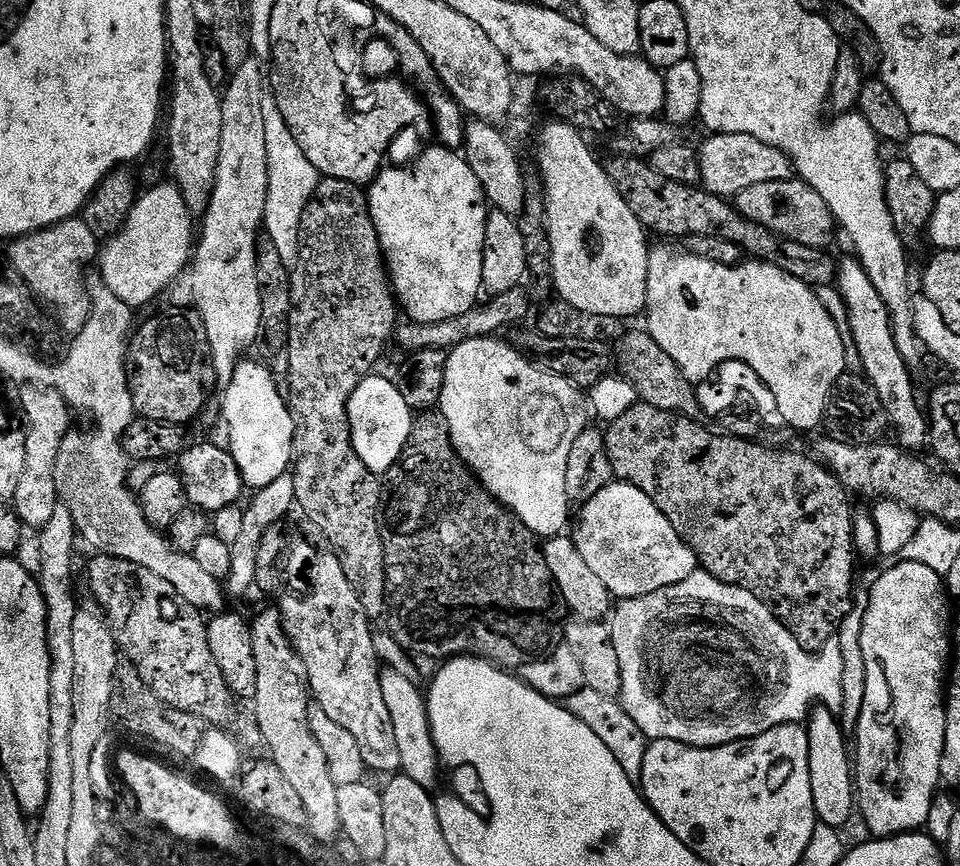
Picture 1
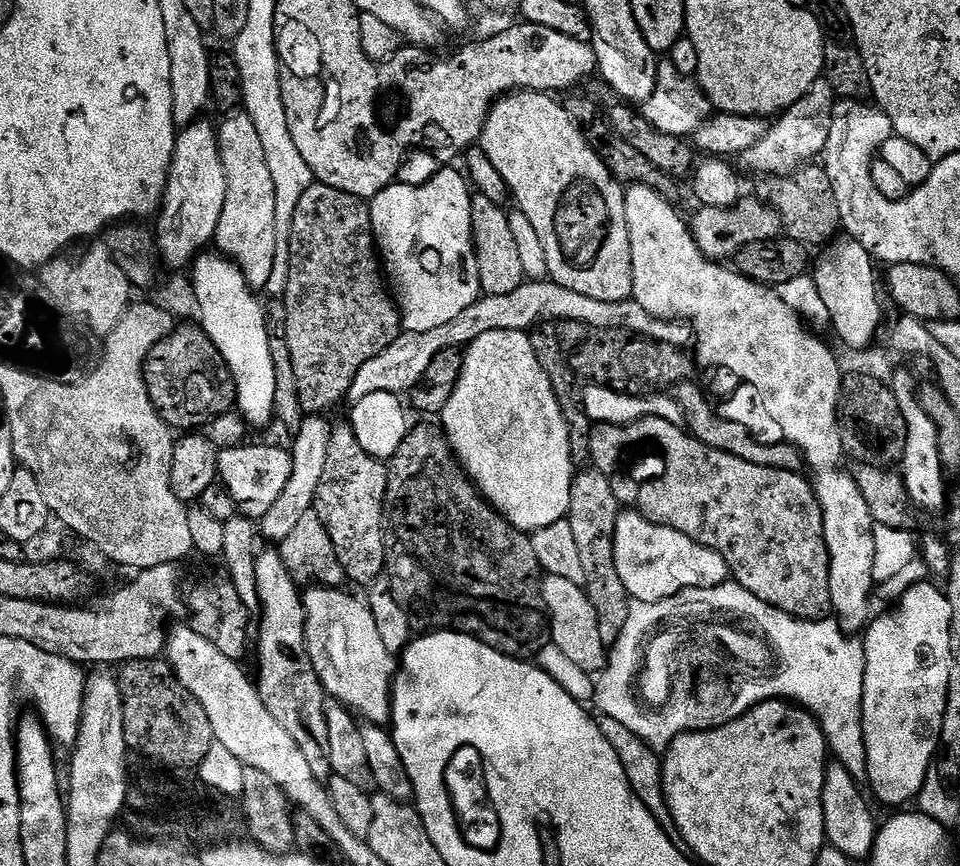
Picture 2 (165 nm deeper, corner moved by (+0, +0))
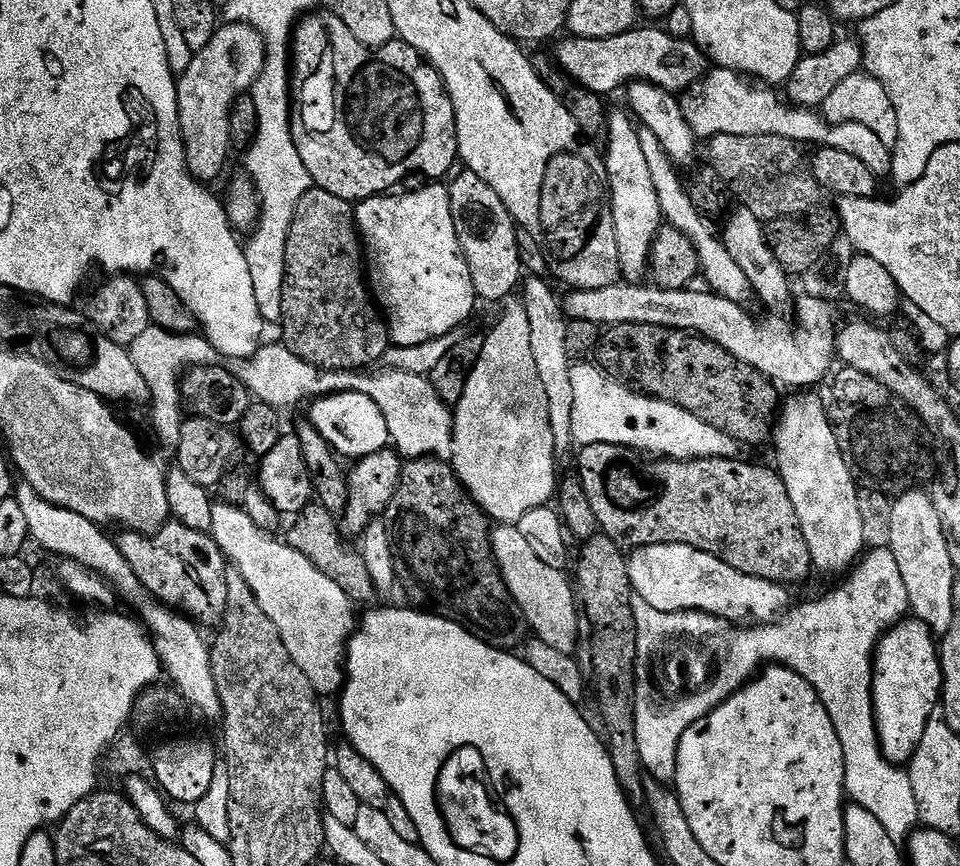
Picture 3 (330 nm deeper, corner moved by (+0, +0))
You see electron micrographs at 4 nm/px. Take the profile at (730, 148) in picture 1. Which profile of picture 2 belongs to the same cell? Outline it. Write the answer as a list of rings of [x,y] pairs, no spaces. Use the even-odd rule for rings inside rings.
[[[823,78],[816,80],[814,86],[810,86],[810,90],[801,100],[794,102],[794,106],[790,106],[786,112],[779,113],[769,123],[768,133],[766,138],[762,138],[762,142],[750,146],[750,150],[739,156],[739,167],[745,173],[753,172],[756,178],[763,178],[790,175],[809,162],[815,161],[826,146],[831,112],[837,101],[836,91],[832,89],[830,82]]]

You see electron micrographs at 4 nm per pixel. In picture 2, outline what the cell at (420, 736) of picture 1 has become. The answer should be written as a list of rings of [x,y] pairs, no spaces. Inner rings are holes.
[[[309,588],[312,589],[303,593],[305,644],[325,695],[367,723],[389,725],[391,686],[398,671],[398,660],[383,645],[367,603],[339,589]]]

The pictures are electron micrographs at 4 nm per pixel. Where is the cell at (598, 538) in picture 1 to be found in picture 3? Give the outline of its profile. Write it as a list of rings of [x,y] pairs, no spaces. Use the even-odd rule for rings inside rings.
[[[659,544],[658,546],[637,548],[628,556],[628,573],[633,593],[639,599],[650,602],[650,606],[654,606],[654,610],[663,612],[705,612],[711,616],[721,616],[723,620],[731,620],[738,626],[755,626],[777,619],[789,607],[789,589],[785,585],[754,578],[750,574],[742,574],[738,570],[726,566],[726,562],[722,562],[702,550],[694,550],[694,546]]]

